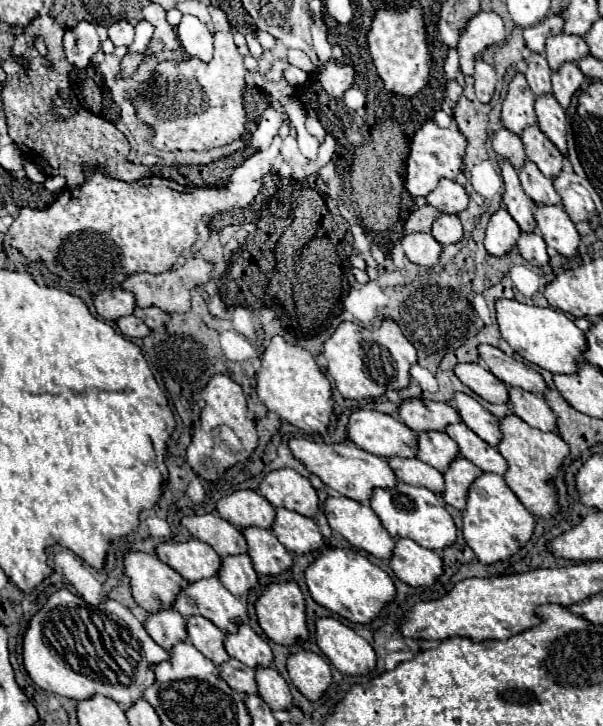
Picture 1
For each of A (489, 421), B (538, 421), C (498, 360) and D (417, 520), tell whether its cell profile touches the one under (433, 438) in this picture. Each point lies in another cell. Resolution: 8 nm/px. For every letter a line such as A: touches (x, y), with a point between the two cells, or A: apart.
A: apart
B: apart
C: apart
D: apart

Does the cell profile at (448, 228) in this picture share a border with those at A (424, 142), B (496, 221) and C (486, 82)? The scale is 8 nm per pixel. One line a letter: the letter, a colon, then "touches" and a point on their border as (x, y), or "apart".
A: apart
B: apart
C: apart

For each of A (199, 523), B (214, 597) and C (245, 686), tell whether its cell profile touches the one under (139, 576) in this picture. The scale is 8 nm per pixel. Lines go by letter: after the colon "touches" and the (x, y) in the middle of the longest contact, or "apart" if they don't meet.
A: apart
B: touches (179, 594)
C: apart

